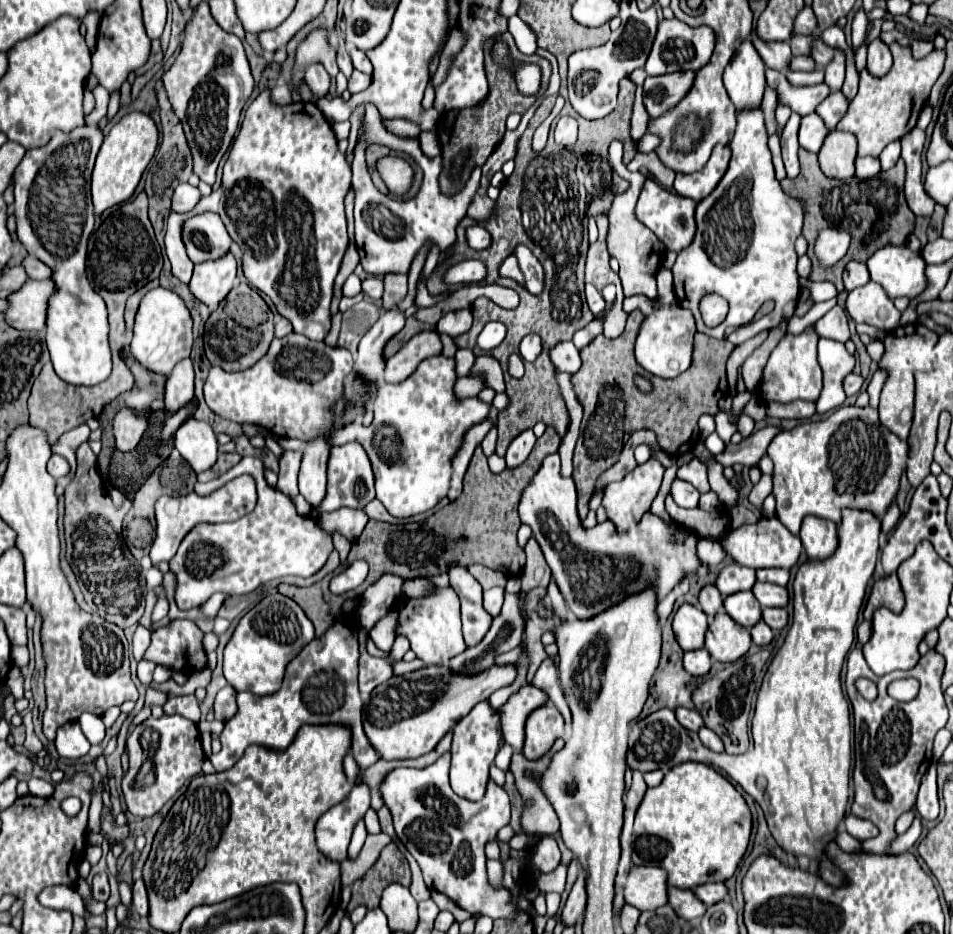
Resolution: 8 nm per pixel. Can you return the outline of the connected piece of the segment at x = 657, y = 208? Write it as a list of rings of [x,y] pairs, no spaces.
[[[648,179],[648,185],[644,185],[642,189],[644,197],[640,195],[638,205],[634,209],[634,215],[640,223],[644,223],[650,231],[656,233],[656,237],[660,237],[660,241],[664,241],[664,245],[668,245],[668,251],[680,251],[684,249],[684,245],[690,245],[694,233],[696,233],[696,223],[694,223],[694,209],[696,203],[692,199],[684,199],[680,195],[674,195],[666,189],[662,189],[654,179]]]

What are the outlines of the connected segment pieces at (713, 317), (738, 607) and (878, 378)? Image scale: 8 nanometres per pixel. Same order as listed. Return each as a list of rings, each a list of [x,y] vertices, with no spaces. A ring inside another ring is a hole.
[[[708,293],[700,299],[700,313],[708,327],[716,327],[728,315],[728,301],[716,293]]]
[[[740,591],[724,597],[724,609],[736,623],[748,629],[760,621],[760,603],[752,597],[750,591]]]
[[[876,371],[874,373],[874,377],[872,377],[872,381],[868,383],[868,387],[866,387],[866,391],[868,391],[868,395],[870,395],[870,407],[878,407],[878,395],[880,395],[880,389],[882,389],[882,383],[884,383],[884,371]]]

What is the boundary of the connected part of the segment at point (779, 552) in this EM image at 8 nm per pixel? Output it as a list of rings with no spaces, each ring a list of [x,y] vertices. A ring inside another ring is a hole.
[[[776,517],[772,519],[760,519],[754,525],[742,525],[738,529],[732,529],[722,539],[724,553],[738,565],[750,567],[750,569],[764,569],[764,567],[784,567],[790,569],[802,551],[800,537],[792,535]]]

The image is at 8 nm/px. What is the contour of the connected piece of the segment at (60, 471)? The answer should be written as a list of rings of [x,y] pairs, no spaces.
[[[52,455],[50,461],[48,461],[48,473],[54,477],[54,479],[62,479],[66,473],[70,471],[70,465],[68,461],[62,457],[62,455]]]

